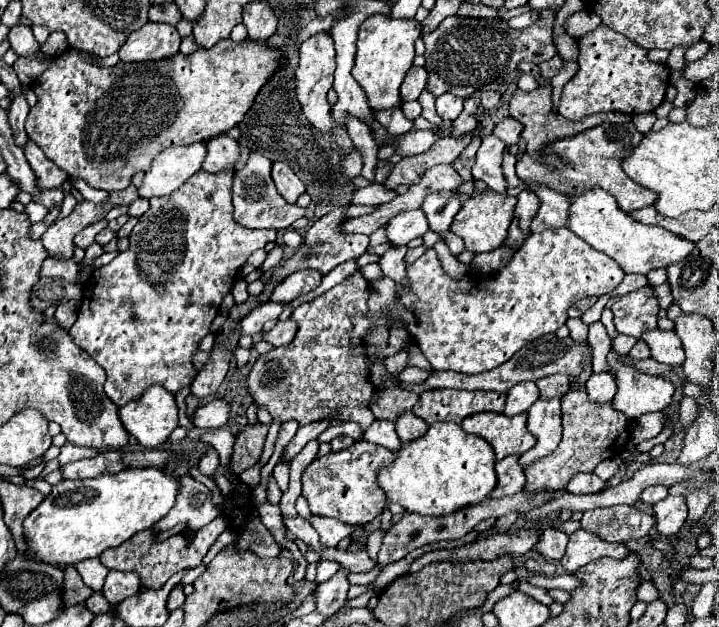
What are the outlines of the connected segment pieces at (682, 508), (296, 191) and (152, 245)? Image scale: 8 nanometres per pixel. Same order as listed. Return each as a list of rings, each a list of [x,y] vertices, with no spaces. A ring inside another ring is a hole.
[[[668,496],[668,498],[664,498],[664,502],[656,502],[656,506],[654,506],[656,528],[662,536],[678,534],[686,516],[688,516],[688,508],[686,508],[684,498],[680,498],[680,496]]]
[[[274,162],[272,180],[274,180],[280,196],[290,204],[294,204],[298,200],[298,196],[304,194],[304,184],[300,182],[300,178],[292,172],[292,168],[286,162]]]
[[[198,170],[176,192],[152,198],[148,212],[140,216],[140,220],[150,220],[150,226],[140,222],[128,236],[130,248],[120,252],[108,266],[94,270],[82,286],[84,298],[70,334],[106,370],[104,392],[116,406],[136,400],[152,384],[160,384],[174,394],[194,380],[192,354],[210,332],[220,300],[232,290],[232,278],[238,278],[238,270],[254,250],[276,240],[274,230],[250,230],[234,222],[230,192],[232,170],[216,174]]]

